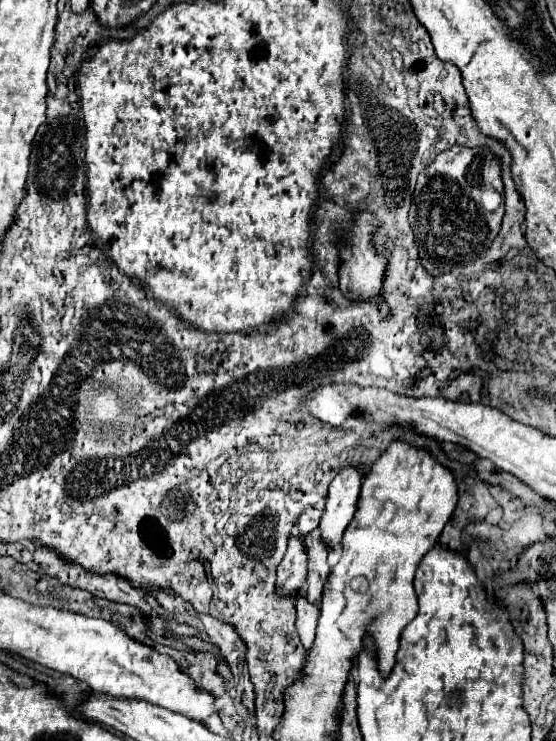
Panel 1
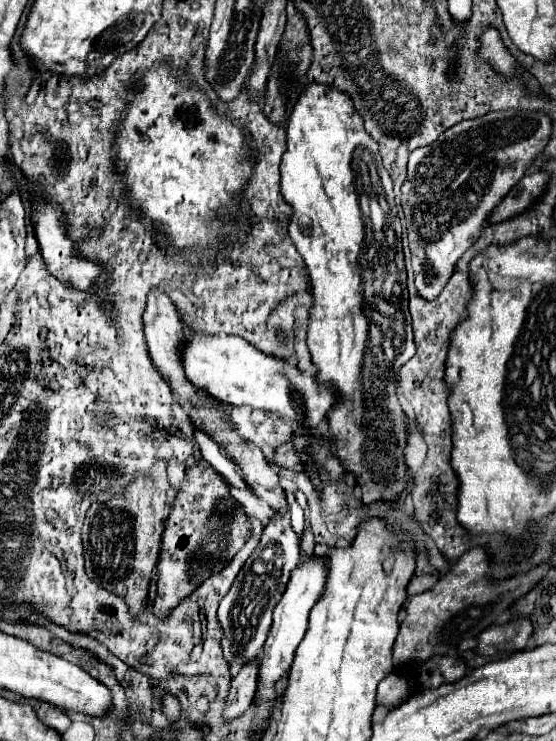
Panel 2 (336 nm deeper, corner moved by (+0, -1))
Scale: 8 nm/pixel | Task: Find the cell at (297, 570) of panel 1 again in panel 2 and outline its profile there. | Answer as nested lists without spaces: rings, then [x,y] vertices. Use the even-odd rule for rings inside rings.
[[[251,661],[245,663],[239,675],[231,681],[227,705],[223,709],[223,721],[233,721],[241,717],[251,707],[255,689],[257,689],[257,661]]]

